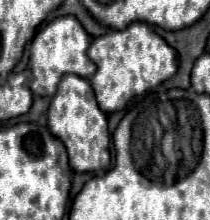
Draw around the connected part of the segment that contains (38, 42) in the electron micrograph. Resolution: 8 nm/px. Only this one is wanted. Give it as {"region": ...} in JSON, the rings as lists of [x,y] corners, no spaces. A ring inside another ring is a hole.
{"region":[[[59,16],[53,22],[47,22],[39,28],[31,40],[31,56],[29,56],[29,82],[31,92],[35,96],[53,96],[59,80],[65,74],[77,74],[81,78],[91,78],[95,74],[95,64],[87,58],[87,48],[91,44],[91,36],[83,30],[75,16]],[[33,74],[33,80],[32,79]]]}

